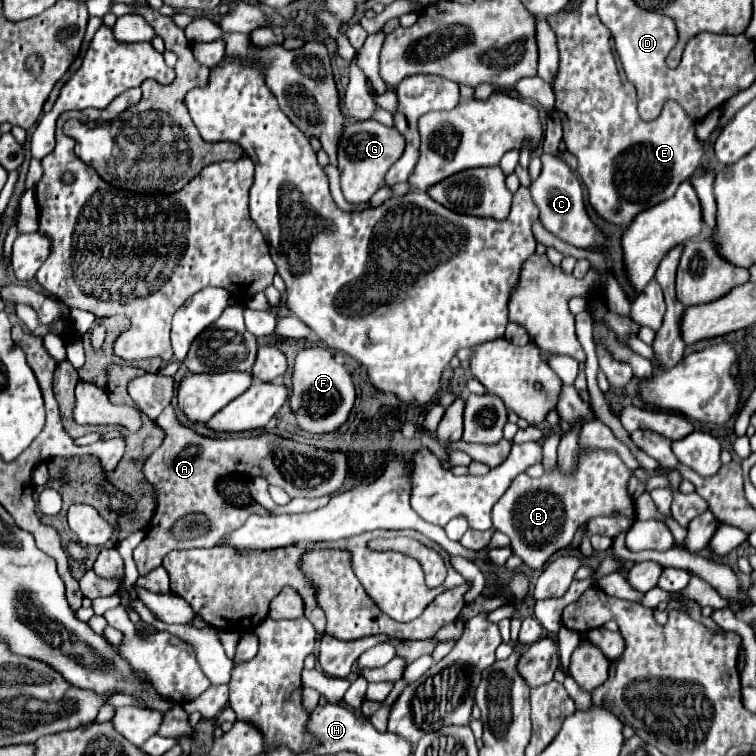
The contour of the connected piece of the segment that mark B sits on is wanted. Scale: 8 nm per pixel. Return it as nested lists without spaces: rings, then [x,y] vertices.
[[[596,450],[588,454],[588,458],[580,458],[576,474],[570,476],[560,474],[558,468],[554,468],[552,472],[540,478],[530,478],[526,474],[520,474],[512,480],[504,496],[494,504],[492,524],[496,530],[504,532],[512,540],[512,552],[518,554],[526,566],[542,568],[544,562],[558,550],[558,546],[566,546],[566,540],[574,538],[574,522],[584,522],[590,516],[616,516],[616,514],[622,514],[632,522],[636,520],[634,498],[628,492],[628,480],[630,480],[630,470],[624,466],[624,462],[620,462],[620,458],[616,458],[616,454],[612,454],[612,450],[610,452]]]

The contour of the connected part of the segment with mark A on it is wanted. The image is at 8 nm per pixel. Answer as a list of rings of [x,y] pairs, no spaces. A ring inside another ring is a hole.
[[[174,406],[162,410],[156,418],[156,424],[166,430],[166,438],[158,450],[146,460],[144,474],[150,484],[158,490],[158,508],[150,520],[150,528],[146,538],[134,550],[134,562],[140,574],[148,574],[156,566],[162,564],[164,556],[172,550],[188,550],[194,548],[212,548],[224,534],[238,530],[250,512],[268,514],[260,506],[214,506],[218,502],[216,484],[224,474],[238,474],[234,478],[252,480],[256,476],[264,476],[268,484],[280,486],[286,490],[290,498],[318,498],[324,494],[334,494],[348,474],[348,456],[342,450],[324,450],[310,444],[302,444],[296,440],[280,438],[274,434],[258,434],[258,436],[230,436],[230,438],[208,438],[196,432],[194,426],[186,426],[180,422]],[[202,512],[208,518],[210,532],[200,538],[179,541],[171,534],[172,526],[184,514]]]

